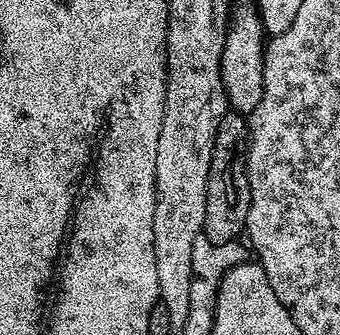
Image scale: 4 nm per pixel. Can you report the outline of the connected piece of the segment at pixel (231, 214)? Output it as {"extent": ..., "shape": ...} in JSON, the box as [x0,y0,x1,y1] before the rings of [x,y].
{"extent":[202,110,250,244],"shape":[[[229,110],[218,122],[218,130],[214,134],[214,150],[212,151],[212,161],[208,171],[208,181],[206,182],[206,218],[202,235],[211,244],[231,244],[237,239],[236,236],[245,231],[248,223],[248,211],[250,210],[250,186],[248,185],[248,174],[246,171],[246,161],[248,158],[248,121],[241,113]]]}

